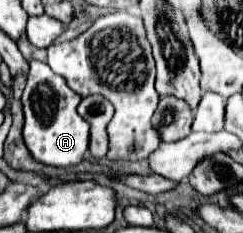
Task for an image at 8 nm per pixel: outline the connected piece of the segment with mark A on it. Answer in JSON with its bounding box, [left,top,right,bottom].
[22,60,88,168]

